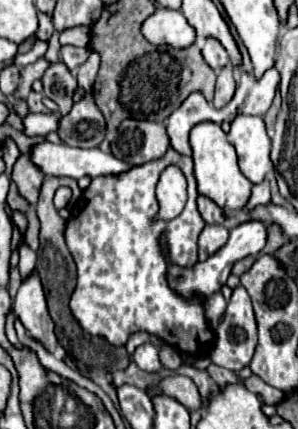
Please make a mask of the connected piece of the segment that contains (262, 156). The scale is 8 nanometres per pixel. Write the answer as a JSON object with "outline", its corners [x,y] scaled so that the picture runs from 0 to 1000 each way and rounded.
{"outline":[[[799,268],[779,282],[765,329],[785,338],[799,361],[799,389],[839,417],[839,427],[886,422],[893,403],[913,394],[906,319],[893,315],[886,277]]]}

